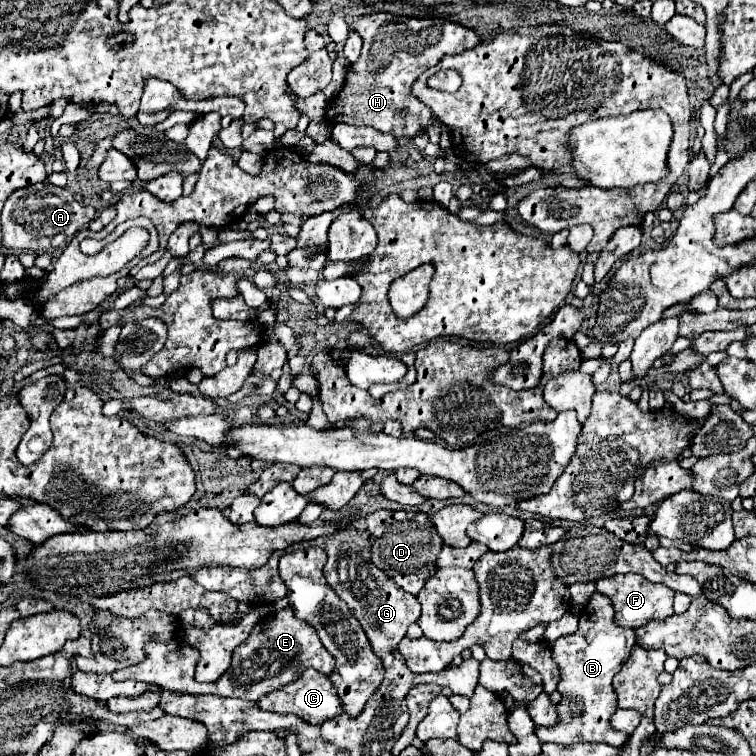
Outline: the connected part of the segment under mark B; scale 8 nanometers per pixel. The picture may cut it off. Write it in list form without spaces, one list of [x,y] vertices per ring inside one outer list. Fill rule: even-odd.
[[[594,593],[580,615],[578,631],[566,637],[560,637],[552,647],[552,659],[562,669],[562,679],[558,691],[564,699],[558,703],[560,723],[554,727],[538,727],[536,735],[540,743],[606,743],[612,747],[622,747],[628,739],[626,733],[620,733],[610,727],[610,715],[614,715],[616,693],[612,689],[612,679],[620,671],[622,663],[628,659],[632,647],[636,645],[634,629],[624,629],[614,623],[614,607],[610,599]]]

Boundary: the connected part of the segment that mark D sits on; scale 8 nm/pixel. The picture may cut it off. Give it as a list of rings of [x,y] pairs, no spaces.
[[[378,509],[366,515],[366,527],[372,535],[372,561],[404,591],[418,595],[426,579],[436,571],[436,555],[442,549],[430,517],[420,511],[386,511]]]

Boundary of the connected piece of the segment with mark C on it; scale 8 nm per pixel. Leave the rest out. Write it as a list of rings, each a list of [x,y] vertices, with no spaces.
[[[308,669],[302,673],[302,677],[286,687],[282,687],[282,691],[274,691],[274,693],[268,693],[266,697],[262,697],[258,701],[258,705],[264,709],[264,711],[274,711],[274,713],[294,713],[298,717],[302,717],[304,721],[312,723],[312,725],[318,725],[318,723],[324,723],[326,719],[334,719],[342,713],[342,705],[340,705],[340,699],[338,699],[338,693],[334,691],[334,685],[330,683],[330,679],[314,669]]]

